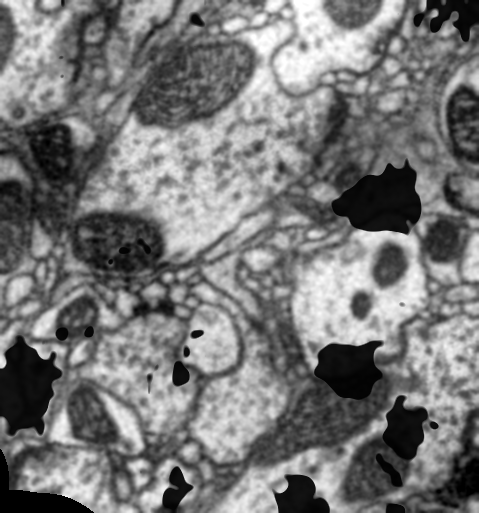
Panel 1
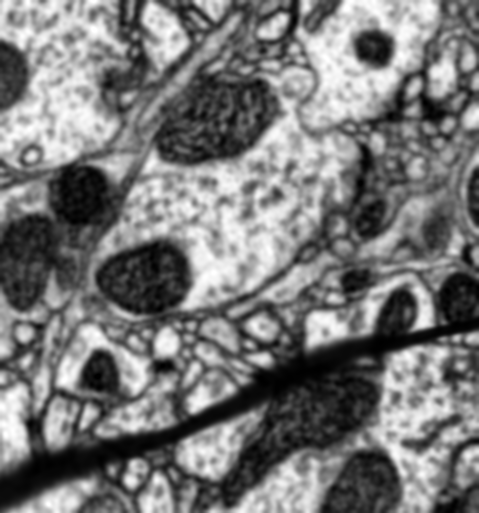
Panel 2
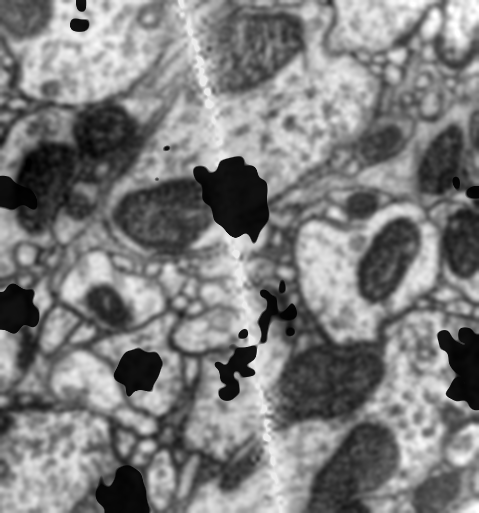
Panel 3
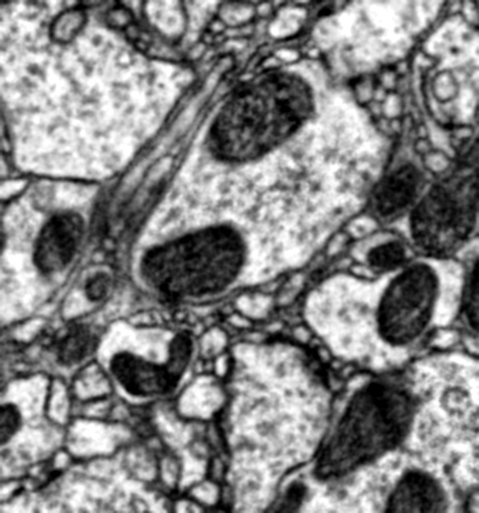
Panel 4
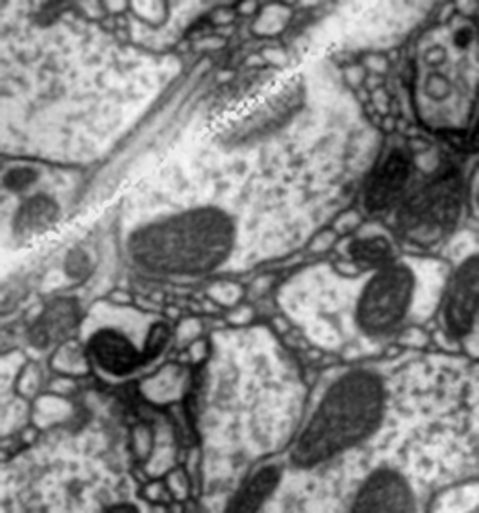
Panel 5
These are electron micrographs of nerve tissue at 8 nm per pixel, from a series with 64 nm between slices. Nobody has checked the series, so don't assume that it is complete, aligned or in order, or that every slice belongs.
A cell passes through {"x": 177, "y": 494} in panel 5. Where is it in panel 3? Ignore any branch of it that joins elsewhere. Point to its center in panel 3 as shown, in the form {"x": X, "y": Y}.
{"x": 80, "y": 376}

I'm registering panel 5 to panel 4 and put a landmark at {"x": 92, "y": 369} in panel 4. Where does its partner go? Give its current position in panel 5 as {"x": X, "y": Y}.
{"x": 67, "y": 346}

